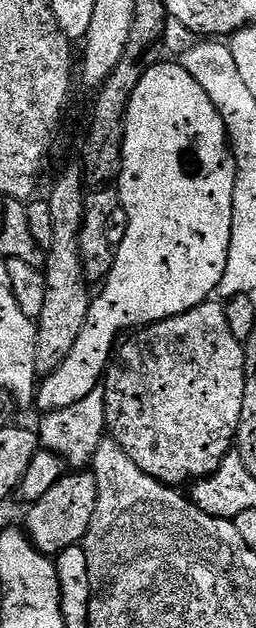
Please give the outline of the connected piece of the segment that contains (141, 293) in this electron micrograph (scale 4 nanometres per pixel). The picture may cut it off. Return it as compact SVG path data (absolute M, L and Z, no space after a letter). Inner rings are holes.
M149 64L145 68L138 87L134 90L132 96L130 96L128 114L125 116L124 151L118 178L118 192L120 194L122 213L128 216L128 226L124 229L124 238L121 241L119 238L118 244L115 246L112 269L102 282L104 290L92 297L92 305L88 308L86 323L82 323L82 331L78 335L78 340L74 343L70 355L66 355L66 359L62 359L60 366L53 373L47 374L39 382L34 405L35 408L40 408L39 412L41 414L56 413L60 409L74 407L74 403L86 399L86 395L90 395L90 391L101 388L102 378L105 376L106 370L114 356L114 350L121 340L120 333L125 332L124 334L127 334L129 331L139 330L143 326L153 325L159 321L170 319L174 315L182 315L186 311L198 307L202 302L209 300L219 290L222 283L222 275L226 271L228 252L230 251L235 186L236 159L232 156L232 146L228 139L228 128L224 126L224 119L218 111L218 107L214 105L210 95L202 87L202 83L198 83L198 79L194 79L194 75L190 75L190 71L184 68L183 64Z

